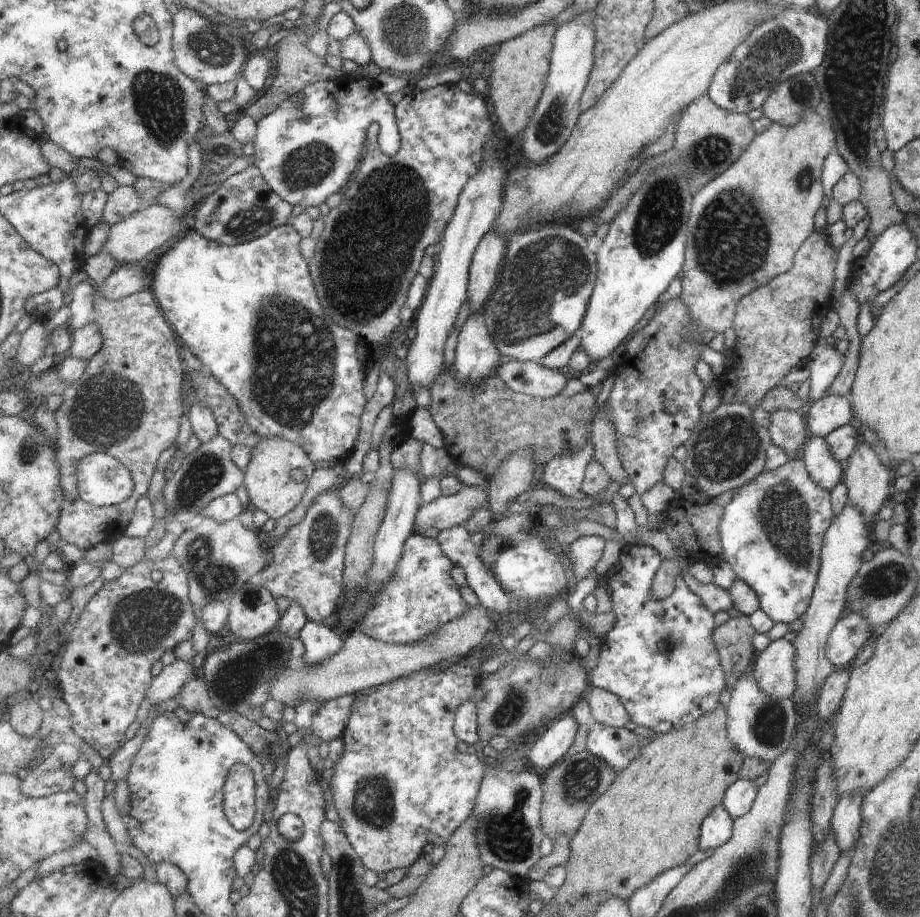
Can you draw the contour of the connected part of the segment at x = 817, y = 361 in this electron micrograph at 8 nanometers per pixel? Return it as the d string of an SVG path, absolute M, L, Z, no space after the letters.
M819 338L807 361L807 367L810 370L810 402L822 398L824 390L830 386L832 380L836 380L846 360L844 354L836 347L828 346L824 340L825 338Z

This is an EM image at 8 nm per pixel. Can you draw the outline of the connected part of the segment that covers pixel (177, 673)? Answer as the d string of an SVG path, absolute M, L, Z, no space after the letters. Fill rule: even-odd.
M178 659L174 666L166 665L166 670L155 677L154 684L148 692L146 706L158 706L161 702L176 698L196 675L195 666L186 660Z

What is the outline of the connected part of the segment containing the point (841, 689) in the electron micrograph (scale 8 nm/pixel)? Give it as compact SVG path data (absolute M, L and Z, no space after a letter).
M835 668L832 674L824 681L821 691L818 694L817 710L820 723L824 723L838 712L844 693L846 692L850 668Z

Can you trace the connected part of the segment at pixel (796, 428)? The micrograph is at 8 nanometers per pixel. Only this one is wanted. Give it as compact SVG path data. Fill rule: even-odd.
M778 410L770 415L770 426L767 429L774 446L786 452L788 462L799 459L797 452L804 448L809 435L804 417L795 411Z

